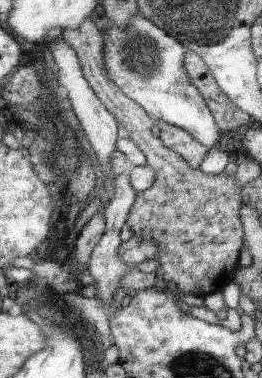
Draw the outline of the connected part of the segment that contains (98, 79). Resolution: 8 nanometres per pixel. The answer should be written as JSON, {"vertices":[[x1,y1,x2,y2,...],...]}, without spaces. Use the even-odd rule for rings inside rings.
{"vertices":[[93,16,86,19,81,31,64,29,62,39,76,50,90,86,119,123,130,131,130,140,144,153,146,163,156,171,154,185,146,191,138,191,136,203,126,221,134,235,143,239,154,238,158,242,160,251,154,258,160,262,160,267,155,274,196,297,223,291,224,287,235,282,245,242,241,219,244,193,236,185,234,175,212,175,192,167,179,153,168,148,162,137,155,135,154,117,137,101,124,94,108,75,104,37]]}

